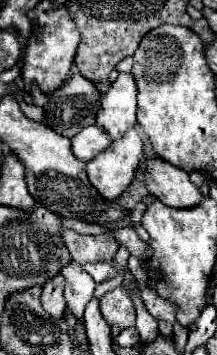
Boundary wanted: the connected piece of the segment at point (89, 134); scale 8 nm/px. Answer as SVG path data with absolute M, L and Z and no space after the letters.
M88 126L84 130L80 130L74 138L72 138L72 154L78 160L92 160L94 156L98 156L102 150L106 150L110 146L110 138L108 134L104 134L102 128L96 126Z

